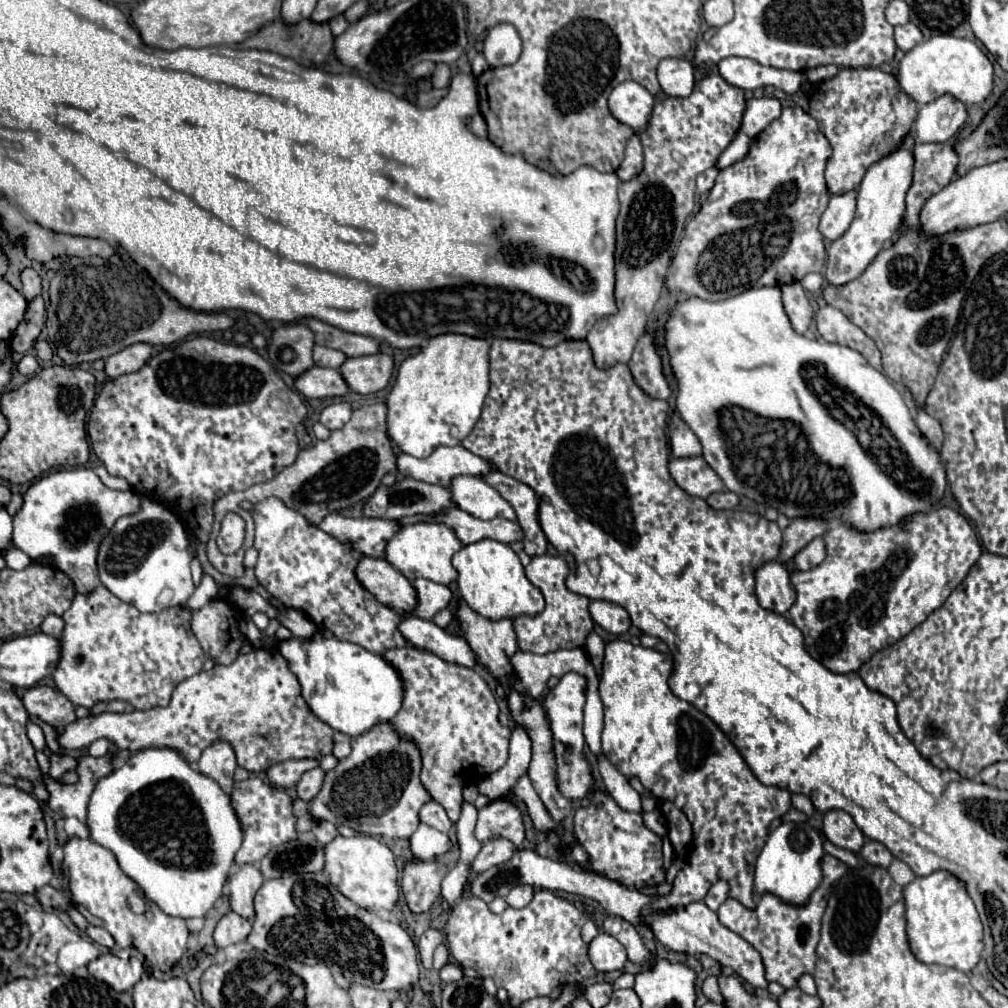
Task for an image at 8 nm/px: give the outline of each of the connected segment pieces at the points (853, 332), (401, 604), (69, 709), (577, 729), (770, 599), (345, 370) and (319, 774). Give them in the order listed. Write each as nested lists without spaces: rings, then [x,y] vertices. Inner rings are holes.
[[[825,305],[815,313],[819,335],[829,343],[847,345],[859,351],[875,369],[881,369],[881,353],[871,337],[867,337],[857,325],[853,325],[839,309]]]
[[[363,557],[357,565],[357,579],[363,583],[363,587],[367,587],[367,591],[371,591],[383,605],[387,605],[389,609],[397,609],[397,613],[411,613],[417,607],[417,591],[415,587],[409,583],[409,579],[395,569],[393,565],[389,565],[385,559],[373,559],[373,557]]]
[[[47,685],[31,687],[25,691],[21,701],[31,717],[37,717],[47,725],[55,727],[59,735],[65,731],[69,723],[77,721],[75,705],[55,687],[47,687]]]
[[[567,673],[559,679],[557,687],[551,689],[543,701],[545,713],[551,721],[553,731],[553,751],[557,757],[557,783],[567,799],[583,799],[593,789],[591,767],[583,757],[583,705],[585,705],[585,687],[587,679],[579,673]]]
[[[769,561],[755,573],[757,581],[757,599],[763,609],[769,609],[777,615],[785,615],[793,601],[795,601],[795,589],[791,587],[789,573],[785,567],[777,561]]]
[[[385,353],[351,357],[339,369],[351,391],[369,395],[387,387],[393,375],[393,357]]]
[[[315,767],[315,769],[307,771],[307,775],[303,775],[301,781],[297,783],[297,795],[299,795],[299,799],[311,801],[321,791],[323,777],[325,777],[325,773],[323,773],[321,767]]]

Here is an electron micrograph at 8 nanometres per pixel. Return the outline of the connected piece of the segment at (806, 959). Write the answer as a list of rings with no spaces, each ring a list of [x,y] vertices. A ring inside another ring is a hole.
[[[825,855],[821,867],[823,867],[823,881],[813,891],[809,903],[803,905],[803,907],[791,907],[791,905],[783,903],[781,899],[777,899],[775,895],[767,893],[757,901],[755,911],[745,909],[735,899],[727,899],[717,911],[719,921],[725,927],[729,927],[737,935],[741,935],[745,941],[749,941],[763,955],[767,979],[777,981],[785,989],[795,987],[797,979],[803,973],[815,971],[815,961],[817,961],[815,947],[819,943],[819,929],[821,929],[823,911],[825,911],[825,905],[827,905],[827,895],[831,895],[833,885],[847,873],[847,865],[841,863],[839,859],[835,859],[833,855]]]

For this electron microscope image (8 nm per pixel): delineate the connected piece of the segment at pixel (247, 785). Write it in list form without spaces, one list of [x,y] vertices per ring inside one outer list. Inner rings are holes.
[[[249,777],[249,779],[237,781],[233,785],[231,803],[239,815],[239,821],[241,821],[243,833],[245,833],[243,845],[235,855],[237,865],[259,863],[263,859],[263,855],[267,855],[273,847],[297,839],[297,829],[295,829],[297,817],[291,811],[293,801],[285,789],[273,787],[273,785],[265,783],[261,777]]]

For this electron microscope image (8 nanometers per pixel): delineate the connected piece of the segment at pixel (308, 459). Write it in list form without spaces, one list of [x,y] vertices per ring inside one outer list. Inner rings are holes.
[[[385,403],[357,407],[351,415],[351,421],[345,427],[331,431],[331,437],[327,441],[317,441],[317,445],[301,449],[297,461],[291,467],[283,469],[275,479],[261,483],[261,485],[253,485],[245,491],[231,491],[231,493],[223,495],[215,503],[215,523],[213,523],[211,539],[207,543],[207,557],[213,563],[213,567],[217,571],[221,571],[225,575],[233,575],[233,577],[241,577],[243,571],[245,571],[241,561],[243,561],[243,553],[249,547],[253,547],[253,523],[251,523],[251,513],[241,509],[243,501],[255,503],[259,499],[265,499],[267,495],[275,495],[275,497],[283,499],[283,503],[287,503],[287,507],[307,515],[309,523],[319,525],[329,513],[341,511],[349,505],[355,505],[357,501],[369,499],[375,493],[375,489],[379,487],[383,475],[399,473],[397,461],[395,461],[395,451],[393,451],[393,447],[387,439],[385,417],[387,417],[387,405]],[[229,511],[235,511],[247,523],[245,543],[235,555],[223,555],[215,545],[219,525],[221,525],[225,513],[229,513]]]

